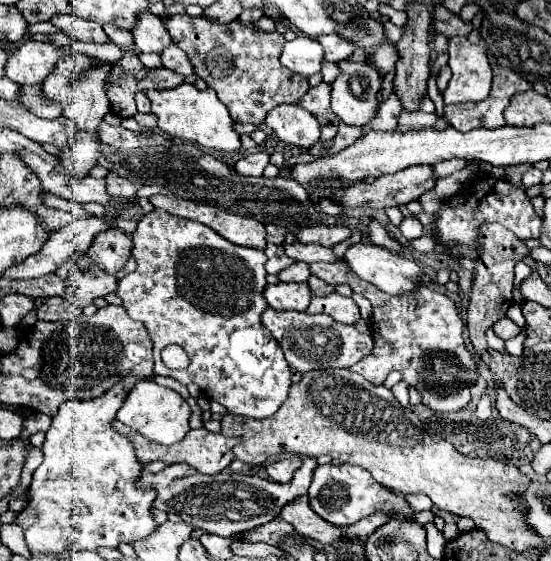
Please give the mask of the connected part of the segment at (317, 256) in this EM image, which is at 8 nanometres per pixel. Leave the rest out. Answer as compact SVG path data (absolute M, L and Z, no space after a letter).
M296 240L294 244L284 242L282 246L284 246L284 254L296 262L336 262L338 260L330 248L324 248L320 244L302 244Z

